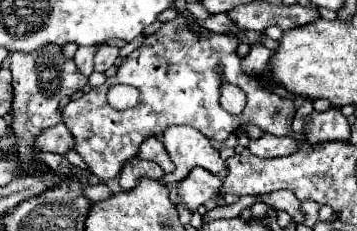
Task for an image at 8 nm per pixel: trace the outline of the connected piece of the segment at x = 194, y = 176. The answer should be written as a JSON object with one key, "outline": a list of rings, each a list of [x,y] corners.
{"outline":[[[195,167],[179,185],[177,193],[181,195],[183,203],[189,207],[189,211],[197,211],[207,201],[215,201],[217,205],[225,205],[221,195],[221,179],[219,175],[213,175],[201,167]]]}

